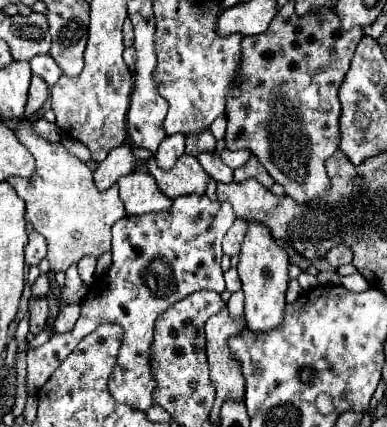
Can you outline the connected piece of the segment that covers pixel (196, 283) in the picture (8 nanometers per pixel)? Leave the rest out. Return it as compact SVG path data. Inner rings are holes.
M186 194L186 196L178 196L172 200L172 206L168 210L162 212L148 212L142 216L124 216L120 222L116 222L112 226L112 266L110 270L104 274L104 282L102 278L98 280L98 290L90 290L82 302L82 312L80 318L74 326L74 330L66 332L66 334L52 334L52 338L38 346L38 348L28 348L26 352L26 362L28 362L28 376L26 376L26 390L28 394L36 394L46 380L52 376L52 372L62 364L62 360L66 360L66 356L70 352L74 352L74 348L78 346L78 342L88 336L90 332L96 330L98 324L106 322L106 320L116 320L122 328L124 328L124 338L122 338L122 354L116 362L116 368L110 376L110 392L112 396L122 402L128 404L136 410L148 410L154 404L154 390L156 390L156 380L152 376L150 370L150 346L152 346L152 334L154 334L154 322L158 320L158 316L168 310L174 302L186 298L188 294L196 292L196 290L214 290L214 292L224 292L224 276L222 276L222 268L220 268L220 258L222 258L222 238L224 232L228 232L228 228L232 226L232 222L236 220L234 210L228 202L212 202L208 196L198 196L198 194Z

